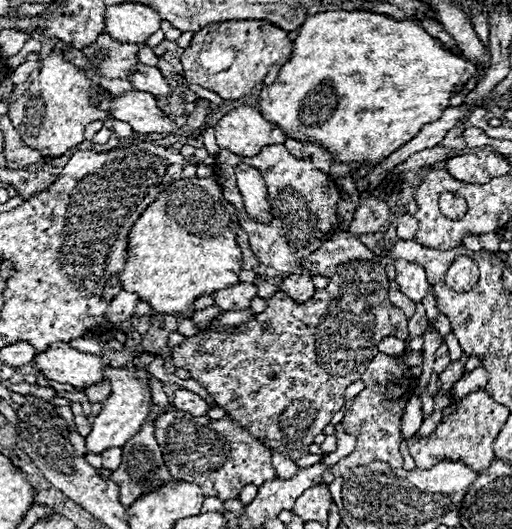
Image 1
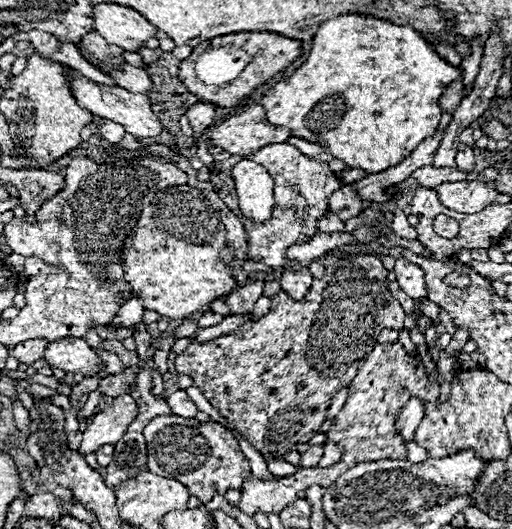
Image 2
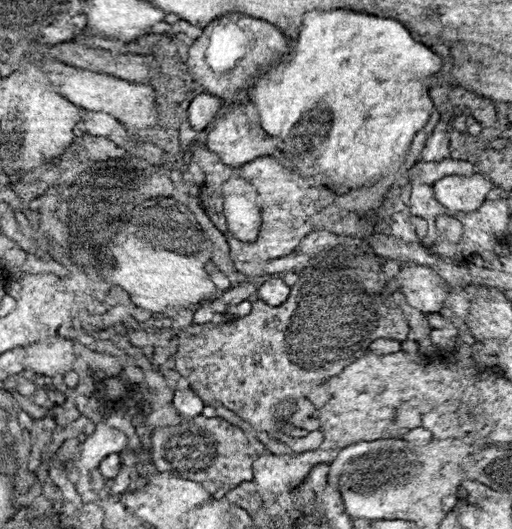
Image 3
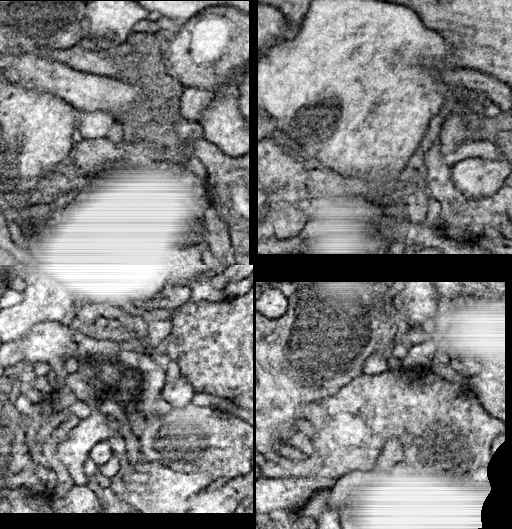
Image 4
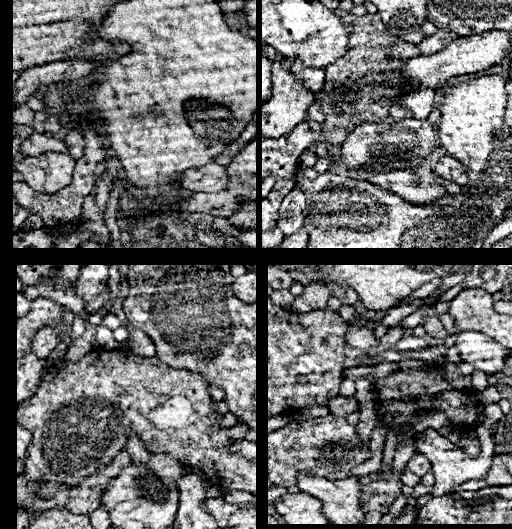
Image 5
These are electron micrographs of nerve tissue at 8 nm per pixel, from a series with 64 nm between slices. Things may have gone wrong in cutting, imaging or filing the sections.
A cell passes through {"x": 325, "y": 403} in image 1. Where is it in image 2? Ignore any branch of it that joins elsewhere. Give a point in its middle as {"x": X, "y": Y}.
{"x": 277, "y": 377}

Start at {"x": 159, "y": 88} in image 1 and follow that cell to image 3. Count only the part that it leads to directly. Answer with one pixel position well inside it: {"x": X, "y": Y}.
{"x": 124, "y": 67}

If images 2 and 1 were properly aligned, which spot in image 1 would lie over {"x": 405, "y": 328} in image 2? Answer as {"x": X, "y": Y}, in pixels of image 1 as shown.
{"x": 408, "y": 339}

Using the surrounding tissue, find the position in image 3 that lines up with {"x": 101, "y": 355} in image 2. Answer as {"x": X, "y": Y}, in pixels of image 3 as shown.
{"x": 94, "y": 358}

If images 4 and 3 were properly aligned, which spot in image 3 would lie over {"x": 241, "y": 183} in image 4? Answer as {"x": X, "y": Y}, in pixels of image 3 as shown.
{"x": 240, "y": 192}

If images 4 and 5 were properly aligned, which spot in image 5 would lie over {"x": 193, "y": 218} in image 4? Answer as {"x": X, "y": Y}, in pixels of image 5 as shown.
{"x": 315, "y": 200}

